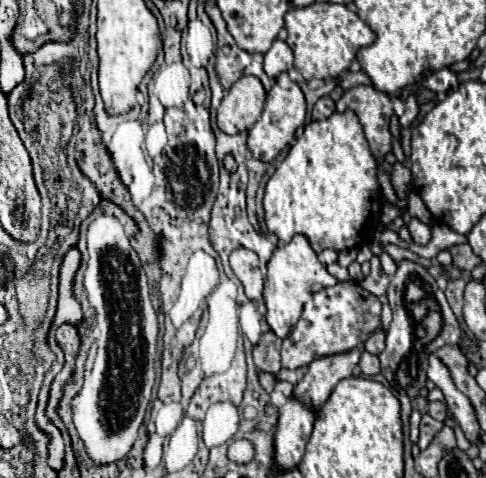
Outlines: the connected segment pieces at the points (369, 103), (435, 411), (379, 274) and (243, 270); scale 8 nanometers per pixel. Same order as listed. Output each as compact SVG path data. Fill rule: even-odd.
M358 85L348 91L336 101L338 111L352 109L366 133L372 153L378 161L384 159L388 151L392 151L392 135L390 135L390 117L394 115L392 99L372 85Z
M434 401L434 403L428 405L428 415L438 419L438 421L444 421L448 417L448 409L446 409L446 405L442 401Z
M376 255L370 259L370 265L372 265L372 273L362 281L362 287L368 289L368 291L374 293L374 295L386 295L390 277L382 271L382 267L380 267L380 259L378 259Z
M238 247L230 255L230 267L234 275L244 285L244 291L248 299L262 299L262 275L258 269L258 255L250 249Z

